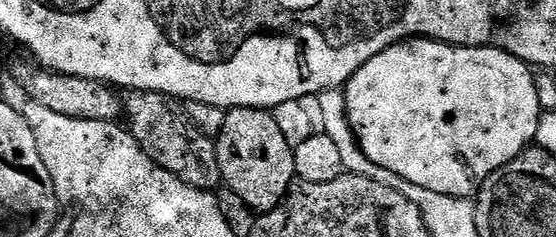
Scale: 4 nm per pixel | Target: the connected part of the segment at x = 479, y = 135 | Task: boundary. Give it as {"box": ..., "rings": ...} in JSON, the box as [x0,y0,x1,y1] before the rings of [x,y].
{"box":[344,38,540,199],"rings":[[[411,38],[372,56],[351,75],[344,87],[346,119],[350,122],[350,132],[354,135],[359,150],[365,158],[372,160],[372,164],[400,176],[406,182],[416,184],[420,188],[428,188],[428,192],[440,192],[444,196],[469,199],[482,185],[484,178],[504,164],[508,164],[521,150],[527,149],[535,141],[540,107],[535,86],[536,78],[530,74],[533,74],[531,67],[516,56],[496,49],[495,46],[449,46],[446,42],[436,42],[432,38]]]}

